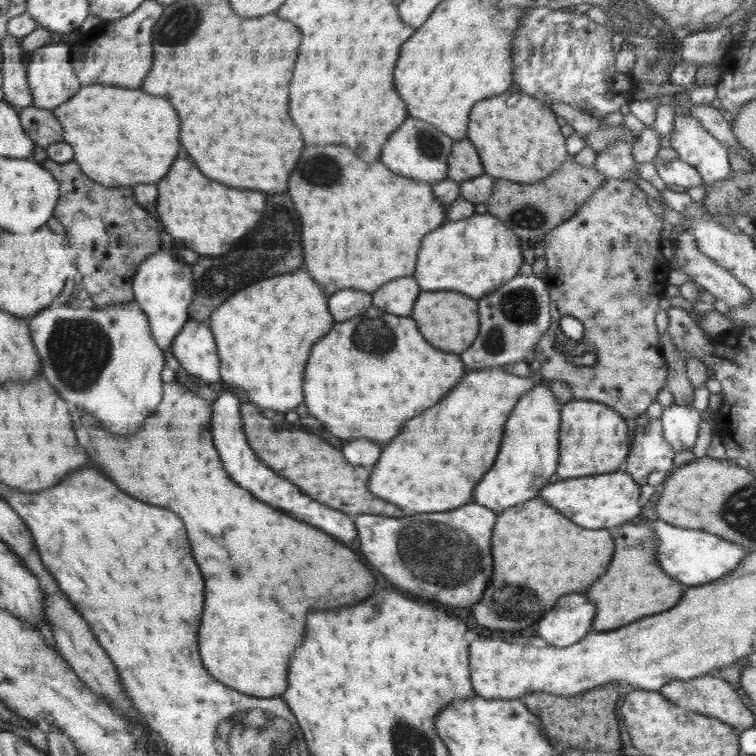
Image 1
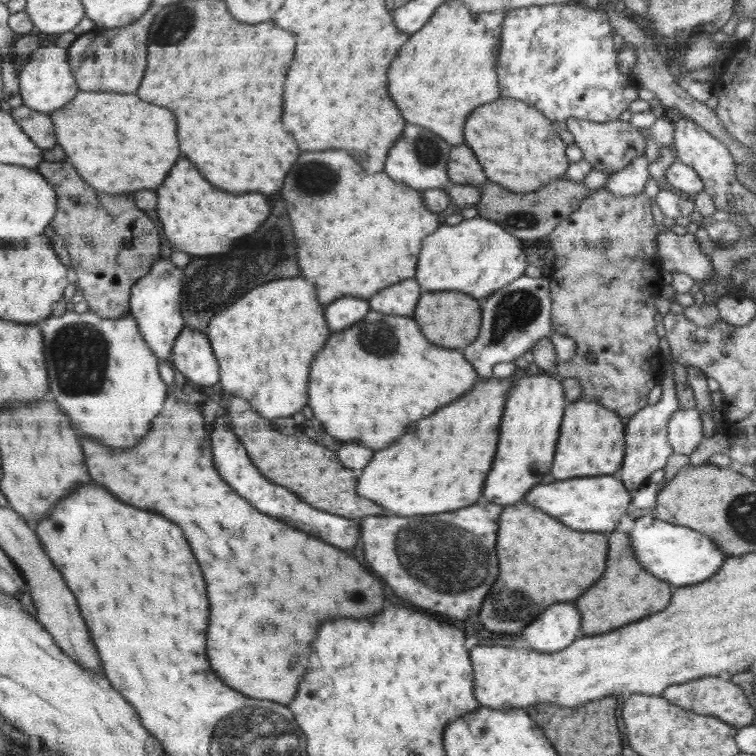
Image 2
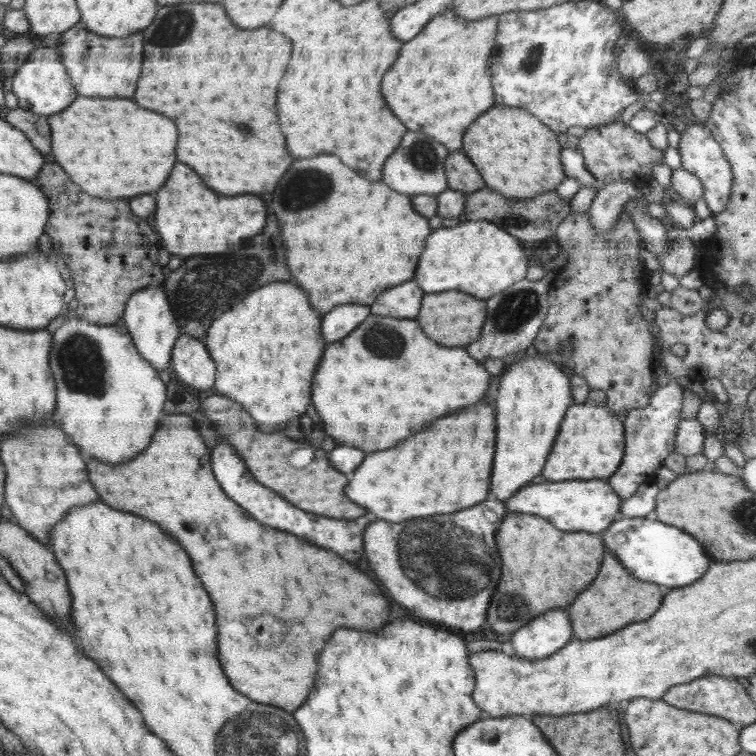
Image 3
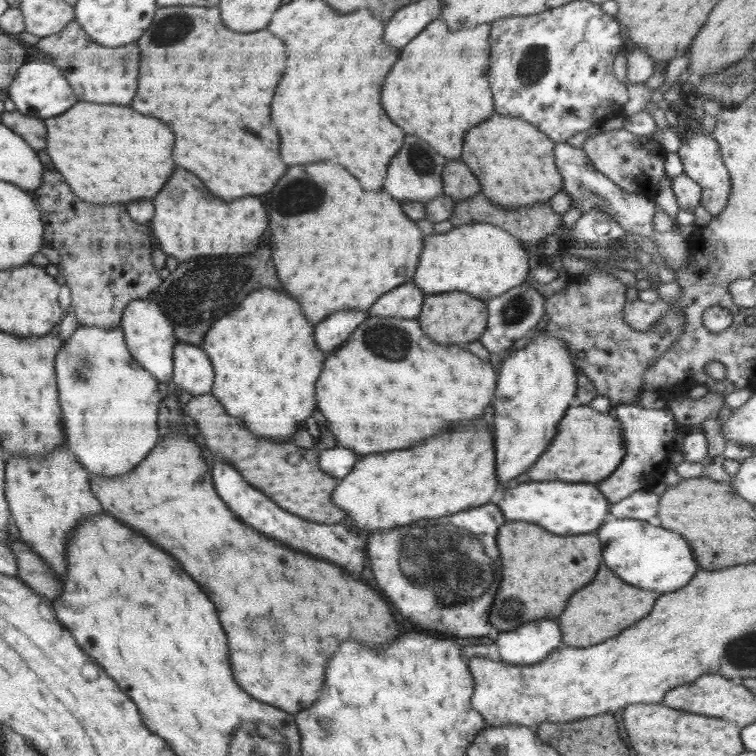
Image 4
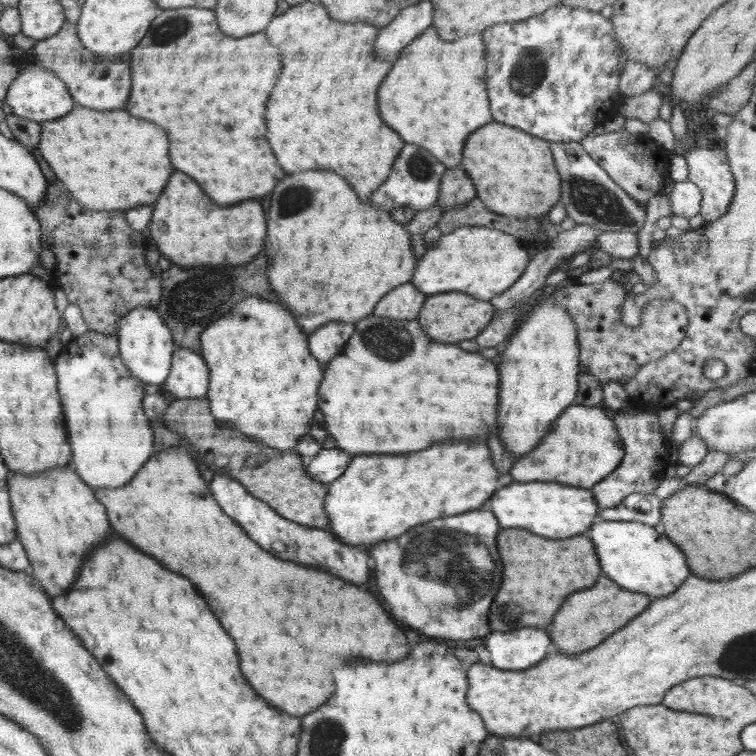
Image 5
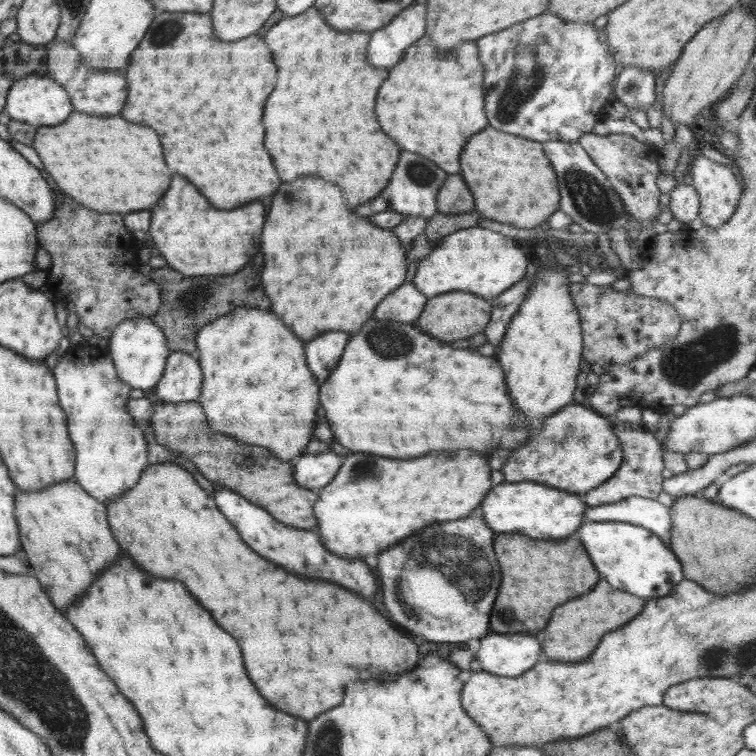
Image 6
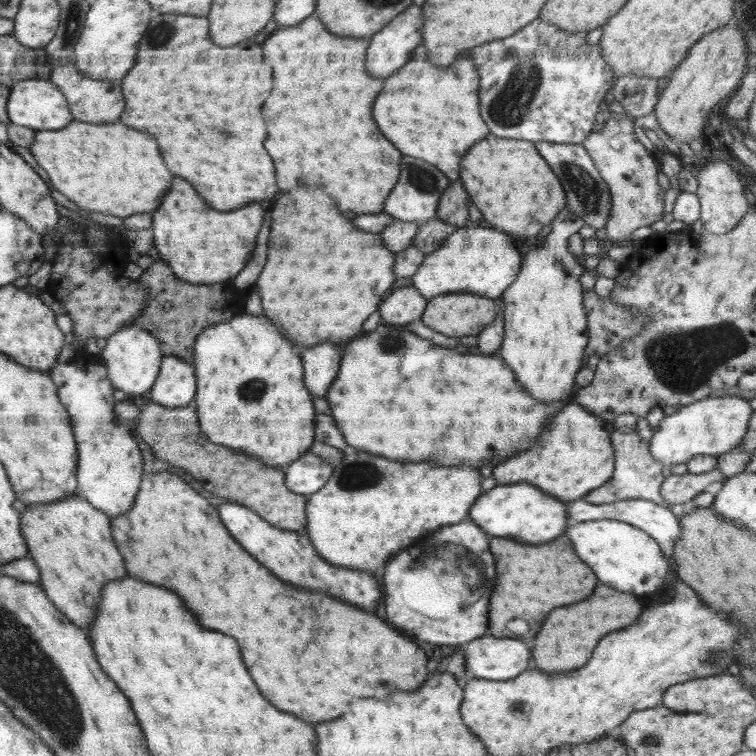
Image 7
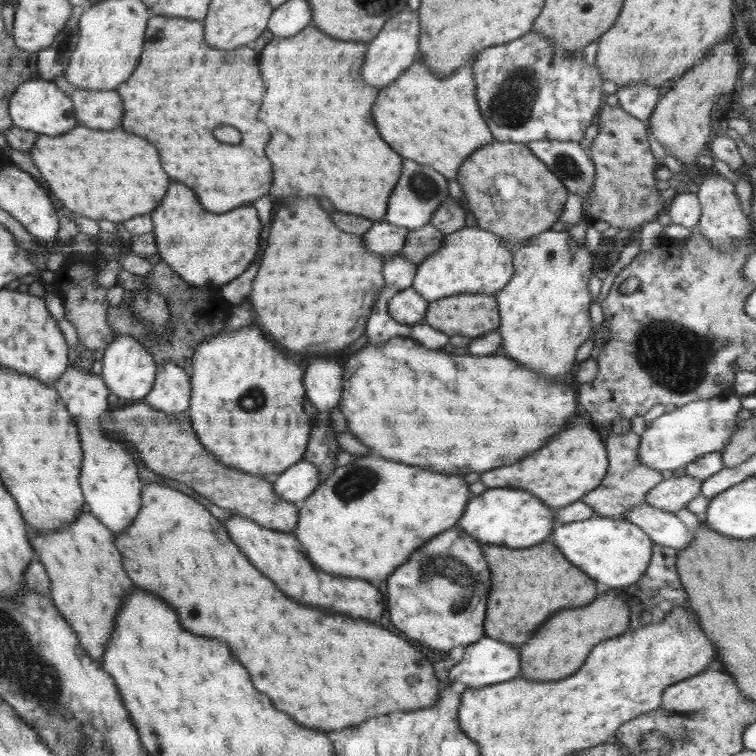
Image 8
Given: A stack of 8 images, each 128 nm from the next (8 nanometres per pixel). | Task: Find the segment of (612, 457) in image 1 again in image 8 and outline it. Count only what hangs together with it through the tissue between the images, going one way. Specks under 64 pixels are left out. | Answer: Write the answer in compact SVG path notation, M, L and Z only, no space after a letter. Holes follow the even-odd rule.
M580 414L570 418L568 428L554 436L546 446L536 450L534 454L522 458L516 464L494 468L480 476L488 488L524 488L536 494L543 503L556 509L581 499L585 494L600 486L608 472L608 455L605 442L596 431L590 416Z

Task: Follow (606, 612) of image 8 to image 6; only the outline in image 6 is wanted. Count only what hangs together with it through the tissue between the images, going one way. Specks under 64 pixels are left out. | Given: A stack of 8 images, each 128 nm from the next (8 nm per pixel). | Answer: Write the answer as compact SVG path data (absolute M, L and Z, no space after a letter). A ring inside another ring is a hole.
M600 580L596 588L580 598L574 598L552 612L550 624L544 630L541 659L548 661L586 661L608 632L615 631L630 622L645 608L648 600L613 588L606 580Z

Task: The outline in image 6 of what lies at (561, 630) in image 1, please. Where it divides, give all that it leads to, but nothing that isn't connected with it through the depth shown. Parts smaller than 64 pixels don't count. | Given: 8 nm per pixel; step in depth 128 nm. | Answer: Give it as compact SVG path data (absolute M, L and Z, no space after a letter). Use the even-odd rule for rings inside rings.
M489 632L480 639L480 649L475 653L478 666L474 670L490 672L493 675L513 677L530 670L541 659L542 644L536 636L528 634L498 634Z

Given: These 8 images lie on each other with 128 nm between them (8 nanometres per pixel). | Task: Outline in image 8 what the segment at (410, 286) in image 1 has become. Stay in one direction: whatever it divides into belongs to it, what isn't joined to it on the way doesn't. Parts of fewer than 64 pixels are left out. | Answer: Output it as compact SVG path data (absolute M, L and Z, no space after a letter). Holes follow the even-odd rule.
M412 287L397 292L388 301L388 314L400 324L414 325L422 322L428 301Z

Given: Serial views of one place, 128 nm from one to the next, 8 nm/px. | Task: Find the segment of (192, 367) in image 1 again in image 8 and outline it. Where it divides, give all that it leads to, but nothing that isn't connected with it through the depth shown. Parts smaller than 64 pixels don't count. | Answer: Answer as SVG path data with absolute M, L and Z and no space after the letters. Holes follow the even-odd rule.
M168 360L159 363L152 390L144 397L145 402L167 413L189 410L190 378L180 365Z

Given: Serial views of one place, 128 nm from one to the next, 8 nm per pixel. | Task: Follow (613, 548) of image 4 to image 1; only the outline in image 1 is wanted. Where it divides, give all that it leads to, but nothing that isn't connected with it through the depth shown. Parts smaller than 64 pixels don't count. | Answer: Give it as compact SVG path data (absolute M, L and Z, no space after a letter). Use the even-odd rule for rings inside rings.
M658 518L650 520L648 524L652 525L656 533L656 547L658 547L656 561L664 573L680 581L687 588L709 584L727 576L728 572L732 572L750 553L742 545L722 540L720 536L709 532L680 528Z

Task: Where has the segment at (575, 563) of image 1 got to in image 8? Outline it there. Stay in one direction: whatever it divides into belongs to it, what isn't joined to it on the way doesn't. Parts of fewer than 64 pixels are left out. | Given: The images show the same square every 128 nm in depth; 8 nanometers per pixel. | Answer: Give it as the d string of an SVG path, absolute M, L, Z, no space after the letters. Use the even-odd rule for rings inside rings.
M544 542L532 548L504 548L496 544L484 544L482 552L492 572L492 592L488 596L484 632L490 638L522 644L536 628L564 608L586 606L596 596L596 584L590 576L572 566L564 554L552 544Z

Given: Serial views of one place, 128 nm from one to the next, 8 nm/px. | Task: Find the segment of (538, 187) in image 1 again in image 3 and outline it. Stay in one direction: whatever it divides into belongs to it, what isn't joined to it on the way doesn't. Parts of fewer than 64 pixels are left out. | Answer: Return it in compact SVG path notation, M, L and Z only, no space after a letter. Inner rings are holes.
M485 186L476 192L469 193L466 204L464 204L461 220L488 220L493 222L498 228L508 232L508 234L520 238L520 240L536 242L536 240L548 238L556 230L560 222L568 216L570 202L571 199L568 199L568 201L560 199L560 195L556 193L556 190L528 199L510 199Z

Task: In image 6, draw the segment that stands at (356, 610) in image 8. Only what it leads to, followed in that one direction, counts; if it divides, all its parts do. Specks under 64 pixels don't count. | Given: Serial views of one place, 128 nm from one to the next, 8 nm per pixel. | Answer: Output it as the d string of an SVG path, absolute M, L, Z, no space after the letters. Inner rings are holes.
M215 487L214 500L220 508L220 512L236 526L240 532L242 540L256 550L260 556L280 564L286 572L296 572L300 576L308 578L320 578L328 580L334 584L340 584L356 594L362 596L372 596L376 592L376 578L372 576L372 570L364 560L352 560L352 558L340 558L332 552L328 552L320 533L317 530L304 530L296 527L290 527L287 524L278 522L272 515L260 507L260 505L246 500L244 496L232 491L226 487Z

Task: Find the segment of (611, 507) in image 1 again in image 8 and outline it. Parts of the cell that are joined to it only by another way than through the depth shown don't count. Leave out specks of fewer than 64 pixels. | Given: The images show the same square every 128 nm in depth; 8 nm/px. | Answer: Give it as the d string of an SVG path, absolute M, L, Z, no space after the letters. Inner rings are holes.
M490 488L484 494L472 498L466 506L456 527L476 536L480 544L502 544L508 548L528 548L540 544L552 534L556 508L543 503L538 496L532 496L526 490L509 488Z

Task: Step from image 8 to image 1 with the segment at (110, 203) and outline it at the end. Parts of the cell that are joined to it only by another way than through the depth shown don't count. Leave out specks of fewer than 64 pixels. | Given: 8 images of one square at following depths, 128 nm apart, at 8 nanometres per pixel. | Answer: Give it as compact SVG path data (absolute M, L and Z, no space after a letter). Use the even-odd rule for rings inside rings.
M84 85L72 99L60 104L53 114L64 128L64 138L74 148L72 161L78 162L82 172L88 178L105 186L135 186L137 184L152 184L158 182L168 168L172 166L180 142L180 118L176 116L174 106L162 98L142 92L142 89L116 87L112 85Z

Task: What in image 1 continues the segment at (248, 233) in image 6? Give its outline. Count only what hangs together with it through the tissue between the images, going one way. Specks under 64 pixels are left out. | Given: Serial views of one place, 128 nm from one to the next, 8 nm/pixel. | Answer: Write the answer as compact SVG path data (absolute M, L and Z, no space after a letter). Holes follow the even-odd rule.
M184 148L180 150L168 174L156 184L156 188L157 206L154 213L166 227L166 232L172 238L188 240L188 246L200 252L201 256L216 256L232 250L232 244L256 226L266 206L264 192L236 190L216 180L208 180L204 174L200 174Z

